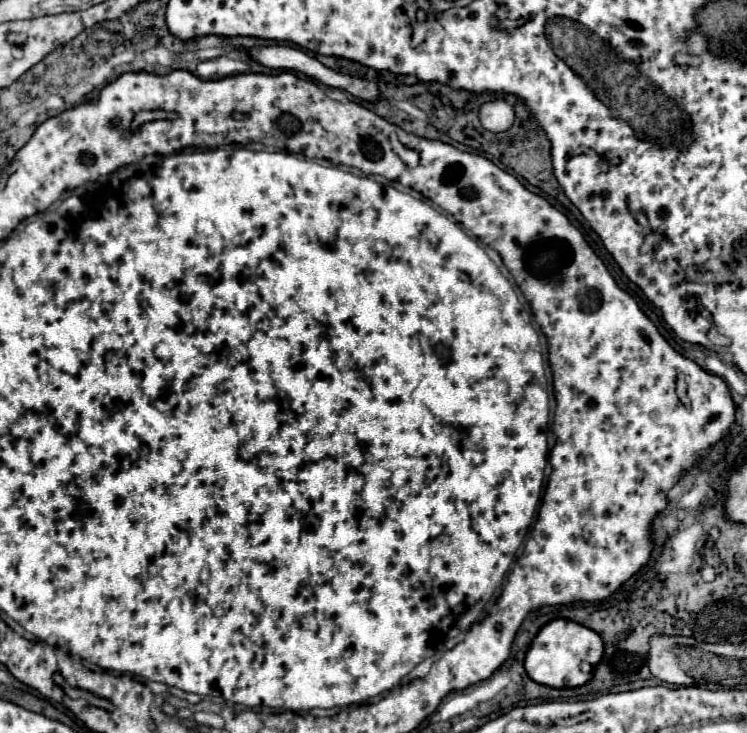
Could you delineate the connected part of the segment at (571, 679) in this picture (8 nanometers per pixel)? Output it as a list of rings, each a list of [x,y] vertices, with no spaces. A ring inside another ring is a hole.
[[[554,619],[538,631],[536,639],[532,641],[526,653],[524,667],[526,673],[540,685],[556,689],[580,687],[594,675],[594,667],[602,661],[602,653],[604,653],[604,641],[596,631],[578,625],[570,619]]]

